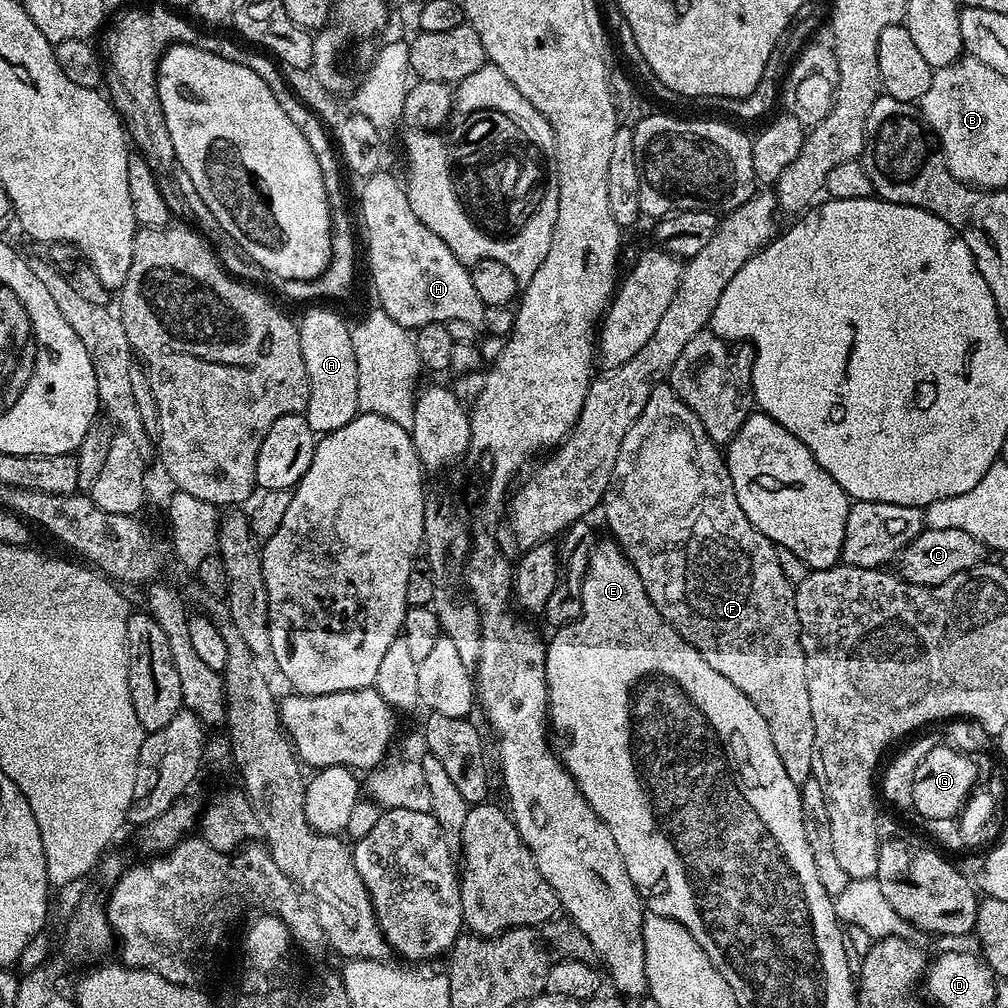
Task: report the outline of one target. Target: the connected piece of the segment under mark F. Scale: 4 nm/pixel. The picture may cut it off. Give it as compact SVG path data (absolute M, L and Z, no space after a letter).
M661 382L652 389L650 398L646 398L646 406L642 409L642 414L634 422L634 426L630 426L630 430L626 430L626 438L622 438L622 450L618 450L618 462L614 462L614 474L610 478L610 486L606 490L602 501L602 513L604 512L604 520L608 523L608 528L611 539L622 549L625 558L632 563L634 570L638 574L638 578L642 582L642 586L646 590L646 594L650 598L650 602L658 610L658 614L662 614L665 622L675 630L678 635L690 642L690 646L694 646L694 650L698 650L702 654L702 658L706 658L706 662L710 662L710 666L714 666L714 670L718 670L718 674L722 674L722 678L730 678L730 682L734 682L734 686L738 686L738 690L742 690L742 694L746 694L746 698L750 698L750 702L754 702L754 706L758 706L758 714L762 714L762 718L766 718L766 726L770 726L770 738L774 738L774 750L778 750L778 758L782 758L782 766L786 769L786 774L790 776L790 782L797 786L805 784L814 772L814 718L810 714L810 690L806 690L806 658L802 650L802 642L800 641L800 623L798 622L798 614L796 613L796 590L793 584L786 578L786 574L782 574L782 566L778 566L777 547L773 544L770 538L766 538L766 534L762 534L750 522L750 518L746 518L746 514L742 514L742 506L738 506L738 494L734 494L734 482L730 482L730 474L725 457L722 455L721 449L711 438L706 434L706 430L702 426L702 422L698 422L698 414L694 414L694 410L690 410L690 406L686 406L686 402L682 402L678 398L678 394L667 383Z

